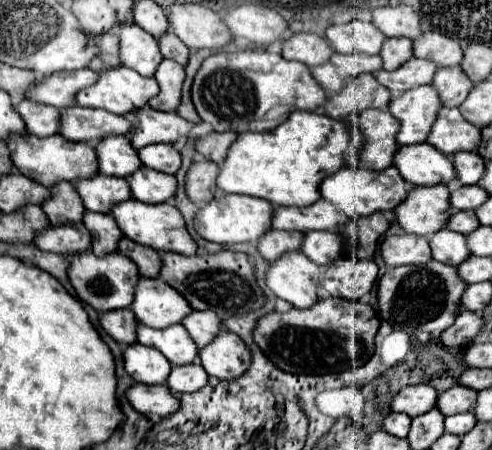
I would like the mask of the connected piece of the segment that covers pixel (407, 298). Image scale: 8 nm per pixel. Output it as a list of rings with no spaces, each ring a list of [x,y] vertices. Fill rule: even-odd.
[[[436,260],[422,266],[398,266],[388,270],[378,282],[380,318],[408,334],[444,332],[458,316],[460,292],[464,292],[464,288],[466,282],[460,280],[454,266],[440,264]]]

